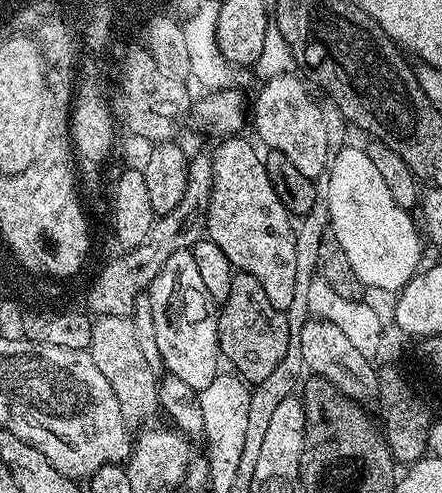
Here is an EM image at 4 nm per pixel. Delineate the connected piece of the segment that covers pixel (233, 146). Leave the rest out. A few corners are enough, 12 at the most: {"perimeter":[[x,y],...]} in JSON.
{"perimeter":[[258,147],[212,151],[207,237],[287,312],[297,230]]}

